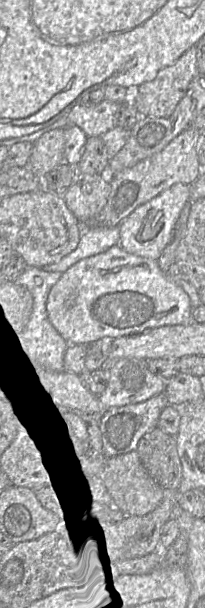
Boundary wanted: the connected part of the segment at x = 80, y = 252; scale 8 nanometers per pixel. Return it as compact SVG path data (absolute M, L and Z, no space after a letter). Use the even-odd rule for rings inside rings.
M119 226L84 229L76 249L59 262L42 267L48 272L63 274L79 261L119 245Z

